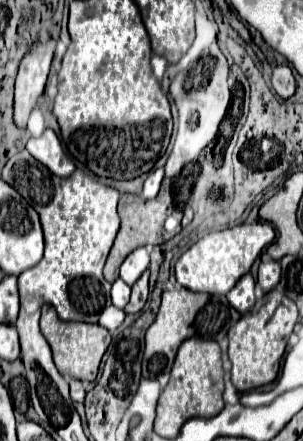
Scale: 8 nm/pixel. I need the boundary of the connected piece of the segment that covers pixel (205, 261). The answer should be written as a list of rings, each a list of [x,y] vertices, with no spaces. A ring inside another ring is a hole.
[[[240,224],[234,228],[210,232],[178,258],[174,268],[176,280],[192,292],[228,294],[232,286],[244,274],[248,274],[260,250],[268,246],[272,240],[274,240],[274,228],[270,224]]]

